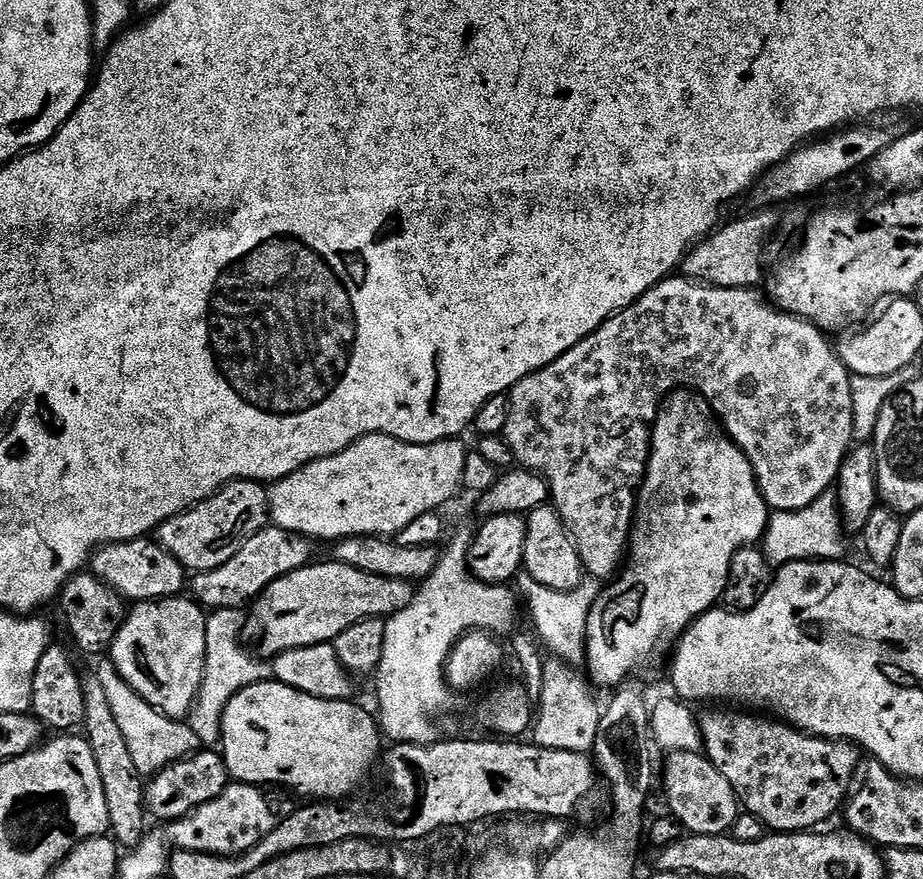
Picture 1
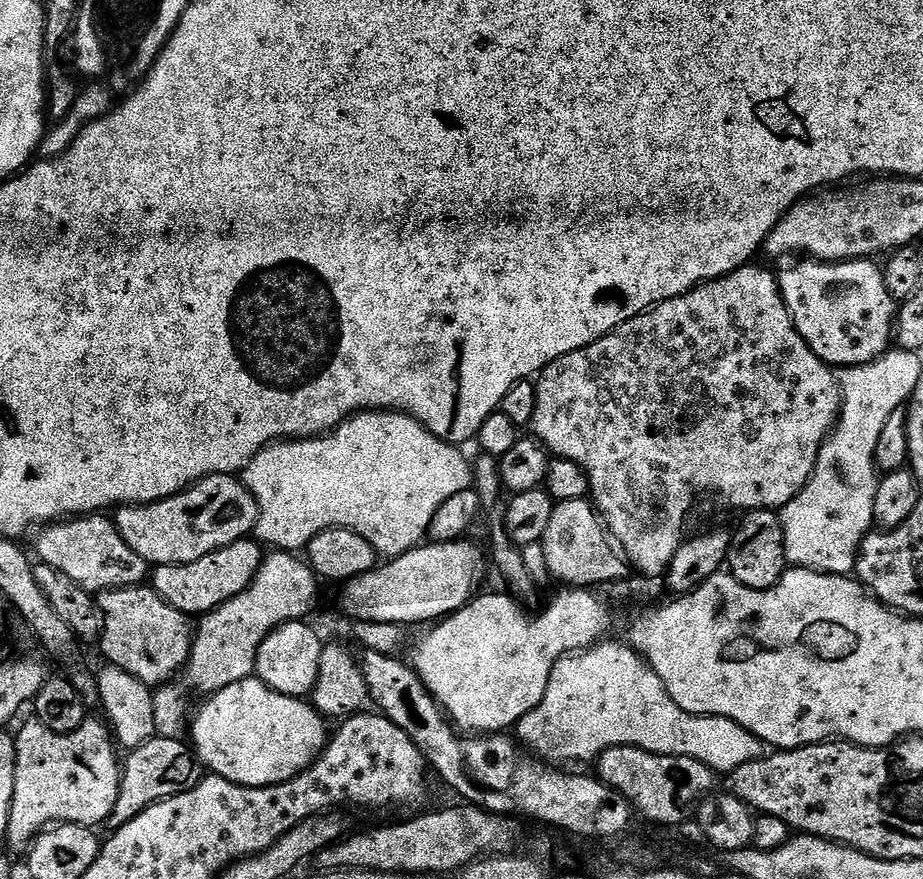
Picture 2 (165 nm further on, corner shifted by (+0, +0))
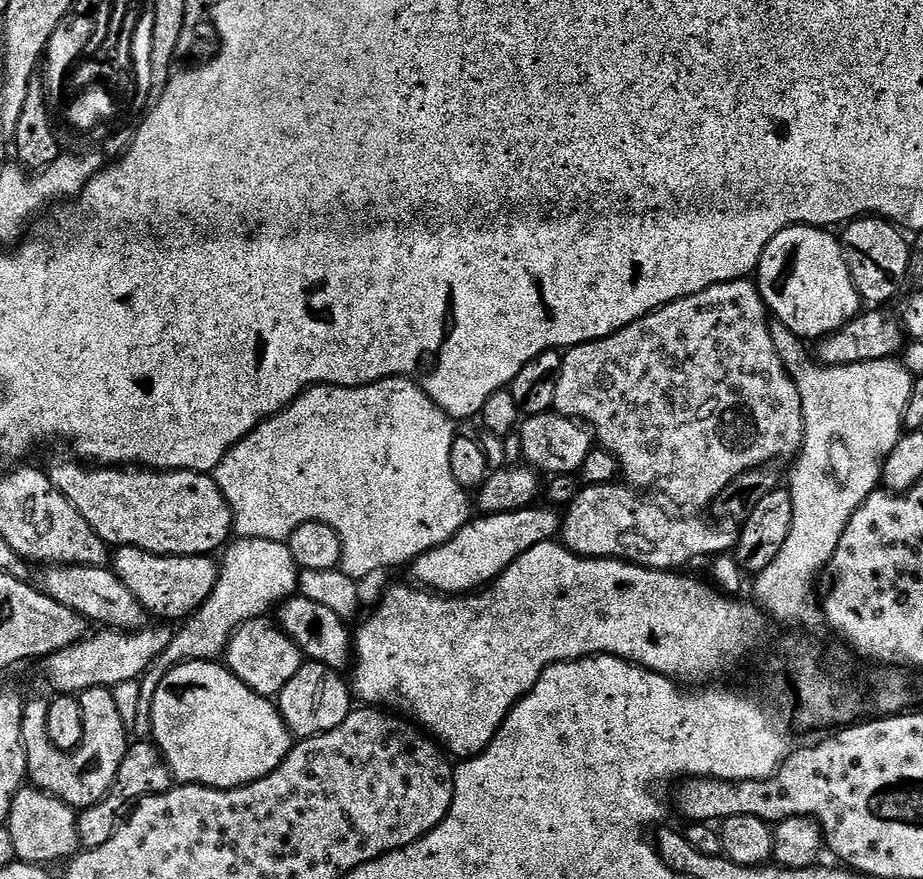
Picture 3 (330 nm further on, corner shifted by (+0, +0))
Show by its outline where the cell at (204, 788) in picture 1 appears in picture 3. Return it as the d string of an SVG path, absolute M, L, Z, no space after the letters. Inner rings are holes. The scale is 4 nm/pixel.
M129 743L126 758L122 758L122 762L118 766L116 781L112 783L112 789L109 790L108 795L94 806L83 809L77 815L76 825L78 826L81 849L87 850L106 846L106 842L110 842L110 838L114 838L116 829L120 827L122 817L129 805L143 800L146 796L156 796L159 792L169 792L173 788L174 777L172 771L168 769L168 763L164 760L163 754L160 753L155 743L147 743Z

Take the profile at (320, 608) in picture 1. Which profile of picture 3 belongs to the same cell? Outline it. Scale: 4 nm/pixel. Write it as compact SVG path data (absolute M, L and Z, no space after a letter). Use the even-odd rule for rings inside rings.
M533 506L493 516L480 514L477 515L477 520L476 517L469 519L462 530L454 534L454 538L450 538L437 548L432 548L414 561L416 576L421 580L419 583L433 593L447 594L452 598L487 589L500 579L500 575L519 556L526 554L526 550L547 540L556 540L561 535L561 513L551 506L540 507Z

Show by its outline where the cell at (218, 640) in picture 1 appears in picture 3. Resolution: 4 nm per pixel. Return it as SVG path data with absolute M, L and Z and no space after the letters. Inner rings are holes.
M239 537L227 545L218 564L218 583L212 597L193 616L179 625L170 646L148 667L140 680L141 713L151 713L154 694L162 678L187 660L219 661L227 653L232 636L251 620L267 617L267 612L297 595L301 569L297 568L287 543L272 539Z

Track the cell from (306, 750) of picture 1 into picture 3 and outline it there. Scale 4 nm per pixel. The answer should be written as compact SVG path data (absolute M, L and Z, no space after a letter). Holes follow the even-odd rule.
M187 660L167 672L154 694L150 719L151 739L180 784L241 788L269 776L294 747L292 731L286 726L279 707L269 697L251 692L227 666L214 660Z

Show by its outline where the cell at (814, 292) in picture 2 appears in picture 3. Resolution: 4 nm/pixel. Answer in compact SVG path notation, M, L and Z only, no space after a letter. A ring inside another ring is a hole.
M795 224L774 234L754 273L754 283L769 313L805 342L819 342L842 330L862 311L840 236L832 232L812 224Z

